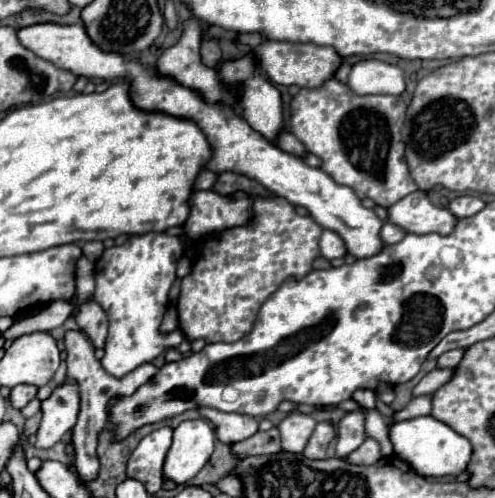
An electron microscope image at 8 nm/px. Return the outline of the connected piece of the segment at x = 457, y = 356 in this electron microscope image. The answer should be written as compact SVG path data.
M452 349L452 351L446 351L440 355L438 359L438 367L450 367L450 369L456 369L464 357L466 349Z

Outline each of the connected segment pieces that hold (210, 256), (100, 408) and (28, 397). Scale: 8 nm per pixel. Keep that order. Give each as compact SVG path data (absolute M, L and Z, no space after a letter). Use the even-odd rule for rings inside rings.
M252 195L252 213L254 217L248 225L224 229L220 233L206 235L206 239L196 241L198 255L192 261L192 271L182 279L182 291L178 297L178 323L180 331L188 341L204 339L206 343L216 341L238 341L248 329L252 329L252 321L260 311L262 303L286 281L286 279L302 279L312 271L314 259L320 255L318 239L322 235L322 227L312 217L302 217L296 213L294 205L284 197L264 197Z
M68 331L66 333L66 351L68 351L68 357L66 357L68 377L72 381L76 381L78 389L80 389L80 413L78 413L76 425L72 427L72 443L74 443L74 451L76 451L76 471L82 481L88 481L88 477L96 477L96 469L100 467L100 465L96 465L96 437L106 425L108 401L118 395L134 393L140 385L144 385L144 381L154 377L158 369L152 363L146 363L120 379L112 377L102 369L100 361L94 357L94 345L82 331Z
M16 385L12 389L12 395L10 395L10 403L16 407L16 409L22 409L26 407L38 393L38 387L36 385Z

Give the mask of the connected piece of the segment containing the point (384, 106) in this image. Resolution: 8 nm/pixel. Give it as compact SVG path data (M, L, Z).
M336 79L324 81L314 89L300 89L290 103L290 131L304 143L308 153L322 159L322 171L336 183L348 185L360 199L370 197L380 207L390 207L402 197L416 191L416 183L408 175L404 163L404 143L400 139L400 127L404 123L406 103L394 95L356 95L346 83Z

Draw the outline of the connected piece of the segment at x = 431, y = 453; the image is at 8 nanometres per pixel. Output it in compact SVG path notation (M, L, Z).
M414 417L408 421L394 423L390 427L390 441L394 445L394 453L408 461L416 473L422 477L442 477L442 475L460 475L466 471L470 457L472 457L472 445L466 437L458 435L454 429L450 429L446 423L434 419L434 417Z

